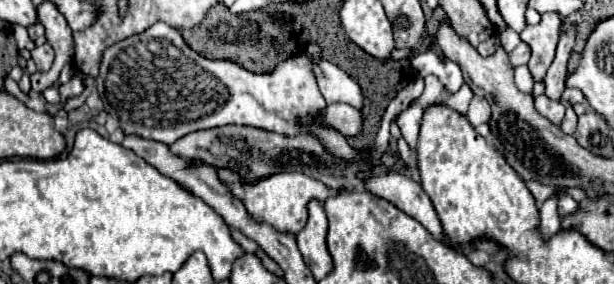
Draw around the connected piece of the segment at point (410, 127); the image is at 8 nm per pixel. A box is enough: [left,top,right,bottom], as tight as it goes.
[396,105,423,149]

